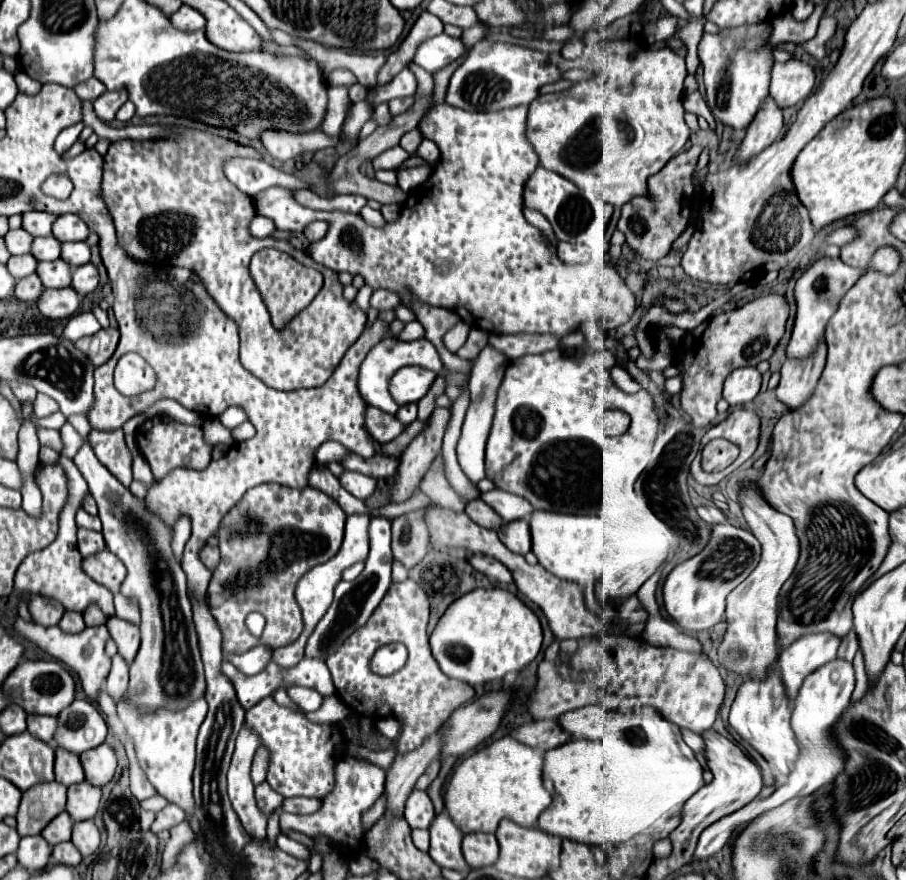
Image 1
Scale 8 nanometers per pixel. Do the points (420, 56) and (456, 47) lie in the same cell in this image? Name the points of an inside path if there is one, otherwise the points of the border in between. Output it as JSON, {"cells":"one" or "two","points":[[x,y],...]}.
{"cells":"one","points":[[435,44]]}

